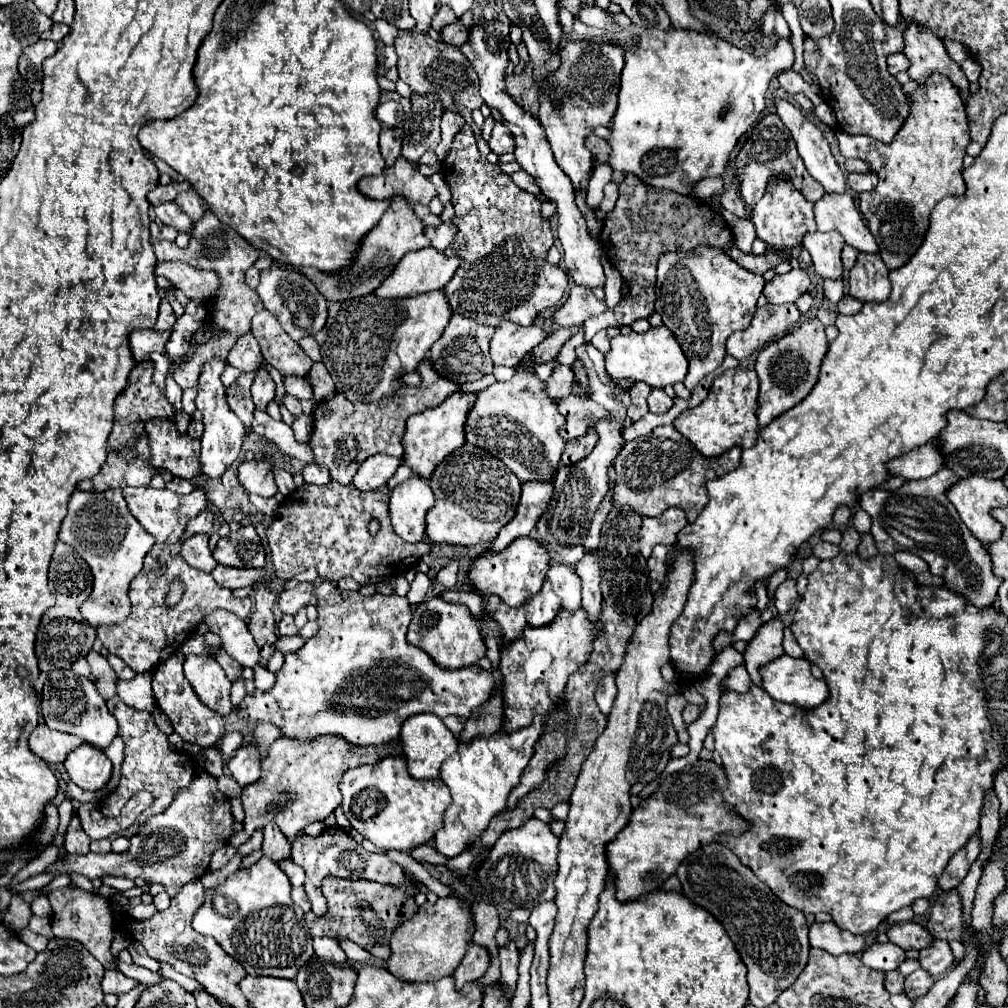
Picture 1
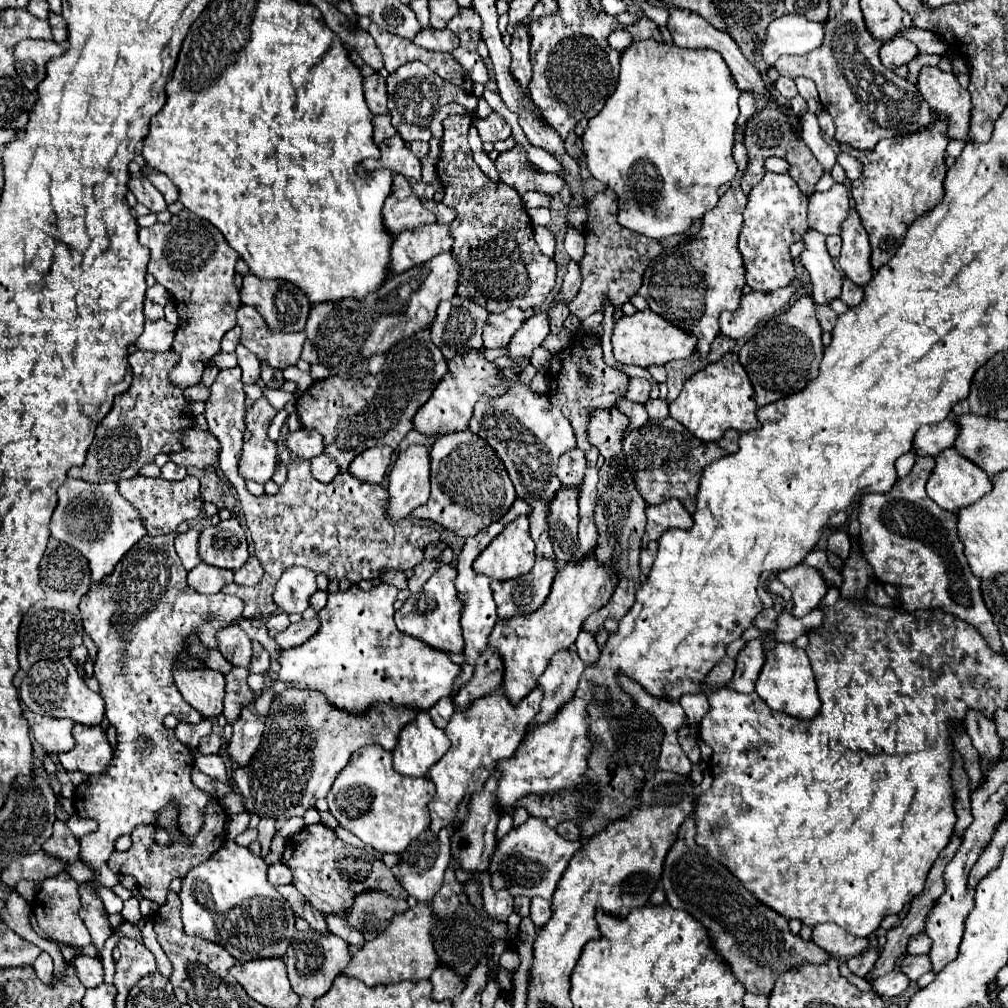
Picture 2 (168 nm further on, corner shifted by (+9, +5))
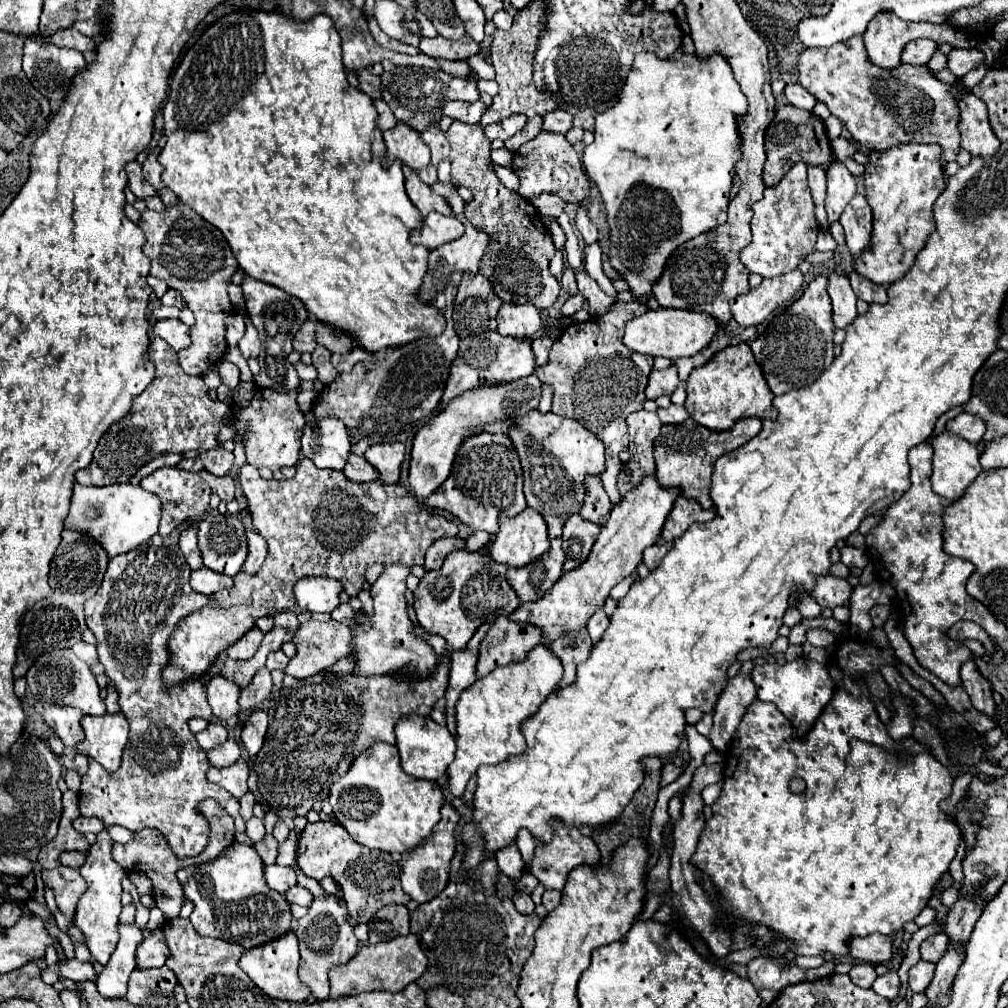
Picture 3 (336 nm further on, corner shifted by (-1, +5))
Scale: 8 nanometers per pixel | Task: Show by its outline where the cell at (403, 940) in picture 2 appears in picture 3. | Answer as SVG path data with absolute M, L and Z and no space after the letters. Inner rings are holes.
M415 935L397 937L385 943L377 943L377 945L365 945L347 963L337 965L329 971L329 983L331 983L329 999L361 995L367 991L397 993L397 991L403 991L409 983L413 983L417 977L421 977L425 967L427 967L427 959Z

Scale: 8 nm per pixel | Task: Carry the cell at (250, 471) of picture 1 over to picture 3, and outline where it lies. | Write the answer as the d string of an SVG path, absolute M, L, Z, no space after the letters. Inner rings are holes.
M295 387L289 393L277 393L273 389L257 389L249 407L243 409L235 409L235 413L225 415L221 429L217 433L217 441L225 443L235 441L239 431L247 431L245 433L245 455L247 455L247 463L257 467L257 469L281 469L287 465L297 465L299 461L299 449L301 449L301 431L305 427L305 417L297 405L297 393L299 387Z

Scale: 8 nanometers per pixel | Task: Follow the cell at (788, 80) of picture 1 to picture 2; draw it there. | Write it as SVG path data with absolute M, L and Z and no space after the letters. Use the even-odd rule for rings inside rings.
M779 77L775 81L775 89L787 99L793 99L797 95L797 87L795 87L795 81L791 77Z

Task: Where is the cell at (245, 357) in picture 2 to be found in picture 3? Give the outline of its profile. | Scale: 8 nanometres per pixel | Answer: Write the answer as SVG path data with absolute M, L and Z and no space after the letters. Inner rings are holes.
M247 321L247 331L245 331L243 339L239 341L239 349L241 349L241 353L243 353L245 359L257 357L259 351L261 351L261 343L259 343L259 337L257 337L257 329L253 327L251 321Z

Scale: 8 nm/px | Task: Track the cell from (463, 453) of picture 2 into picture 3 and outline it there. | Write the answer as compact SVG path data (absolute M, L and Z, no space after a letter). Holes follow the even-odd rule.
M479 433L473 439L467 439L457 453L449 479L425 499L425 505L453 513L471 529L483 529L495 535L499 531L497 519L501 513L513 517L527 507L523 495L523 471L509 435Z

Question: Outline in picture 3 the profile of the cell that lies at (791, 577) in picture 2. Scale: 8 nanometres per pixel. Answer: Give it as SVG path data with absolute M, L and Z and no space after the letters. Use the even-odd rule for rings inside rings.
M821 575L821 579L817 581L817 587L813 589L813 599L821 605L821 607L839 607L845 605L851 597L851 583L847 579L839 579L833 575Z

